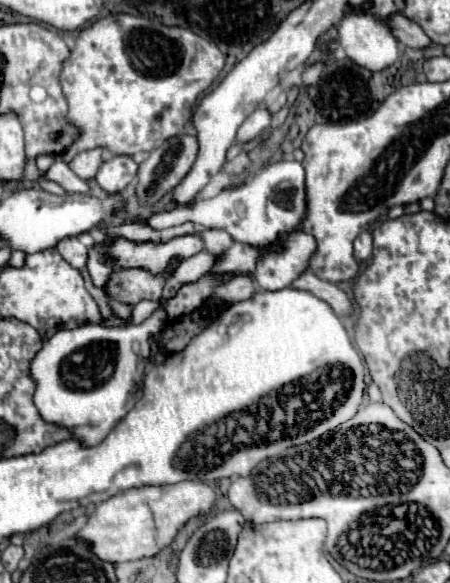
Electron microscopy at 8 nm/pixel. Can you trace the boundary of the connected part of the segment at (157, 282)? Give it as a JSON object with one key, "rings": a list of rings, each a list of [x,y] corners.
{"rings":[[[172,259],[168,269],[154,275],[148,269],[120,269],[110,273],[104,289],[106,293],[126,305],[136,305],[142,299],[150,299],[150,301],[160,301],[162,299],[162,289],[164,283],[168,281],[168,277],[176,271],[178,267],[178,259]]]}

